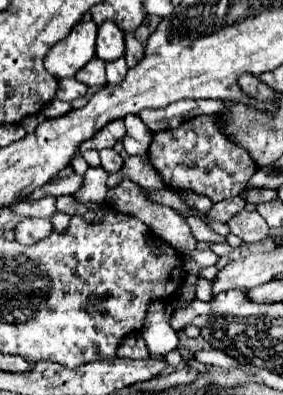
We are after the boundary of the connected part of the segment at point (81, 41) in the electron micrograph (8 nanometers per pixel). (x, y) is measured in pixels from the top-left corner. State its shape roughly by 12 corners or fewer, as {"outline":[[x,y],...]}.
{"outline":[[78,22],[46,54],[54,78],[72,78],[94,58],[98,26]]}

